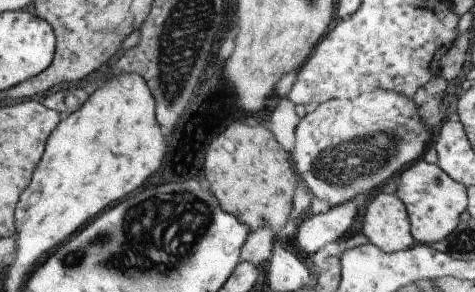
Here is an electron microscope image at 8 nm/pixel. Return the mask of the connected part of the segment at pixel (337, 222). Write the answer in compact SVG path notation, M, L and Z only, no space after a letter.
M355 198L351 202L333 206L323 214L309 216L297 226L295 242L303 252L315 254L327 242L337 242L337 238L341 238L349 230L355 214L361 214L361 210L363 210L363 200Z

